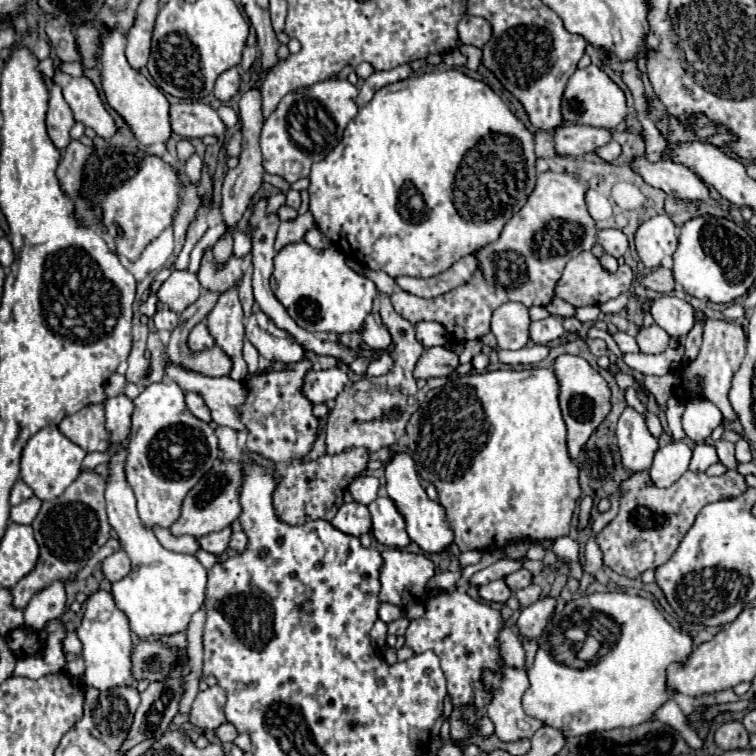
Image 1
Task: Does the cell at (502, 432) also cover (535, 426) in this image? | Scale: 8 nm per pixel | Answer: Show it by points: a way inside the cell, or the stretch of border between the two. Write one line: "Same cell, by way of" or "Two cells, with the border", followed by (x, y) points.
Same cell, by way of (508, 425), (519, 431)

